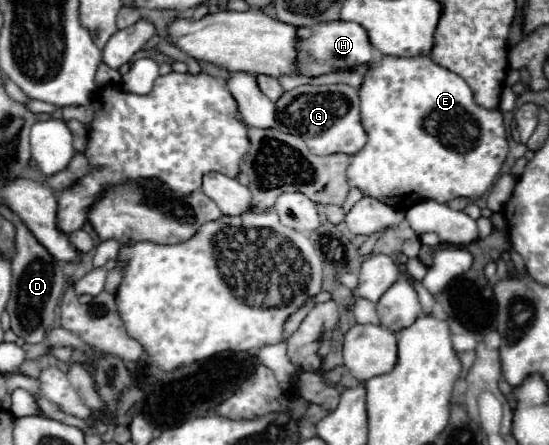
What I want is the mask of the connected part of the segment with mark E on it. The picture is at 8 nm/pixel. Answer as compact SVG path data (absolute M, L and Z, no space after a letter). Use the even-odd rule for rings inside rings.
M383 55L379 61L367 65L363 83L359 87L359 99L361 99L361 125L367 133L367 143L359 153L353 155L347 167L347 181L351 187L361 189L363 195L379 199L381 203L397 209L405 209L411 203L423 199L435 199L439 203L447 203L455 197L477 199L485 191L489 191L491 185L495 183L499 169L507 157L503 113L499 109L489 111L479 107L473 101L469 85L457 73L443 69L427 55L419 57ZM443 125L451 127L451 131L441 133ZM447 135L455 137L457 143L451 143Z

